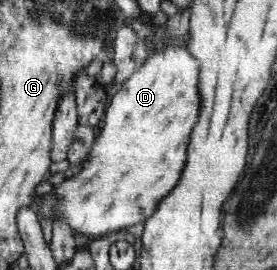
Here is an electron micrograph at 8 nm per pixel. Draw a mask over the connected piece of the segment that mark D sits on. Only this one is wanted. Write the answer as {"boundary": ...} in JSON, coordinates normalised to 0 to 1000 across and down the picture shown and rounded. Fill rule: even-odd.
{"boundary":[[[639,167],[599,174],[588,189],[549,196],[520,226],[458,300],[433,322],[412,330],[401,344],[394,381],[383,396],[368,444],[361,496],[347,519],[321,537],[318,578],[296,596],[292,626],[278,648],[235,663],[195,700],[195,752],[209,796],[238,819],[238,833],[256,844],[271,878],[314,878],[321,889],[379,878],[401,863],[422,863],[444,848],[516,826],[534,804],[552,796],[567,756],[643,681],[643,663],[668,611],[671,544],[682,522],[686,493],[722,430],[722,344],[715,341],[718,304],[718,230],[664,174]]]}

